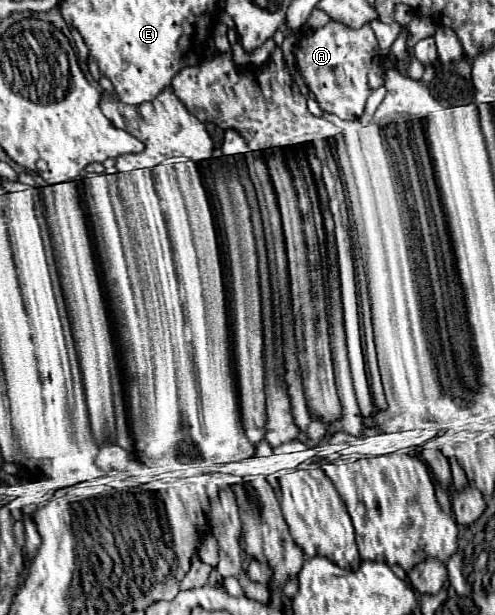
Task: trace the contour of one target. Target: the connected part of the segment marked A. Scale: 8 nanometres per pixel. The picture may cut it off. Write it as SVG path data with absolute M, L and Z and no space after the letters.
M329 21L325 27L305 35L299 41L295 59L297 59L297 69L299 69L301 77L305 79L307 87L317 95L321 109L335 113L339 119L357 119L357 117L361 117L361 113L365 109L367 97L371 95L369 85L367 85L367 71L371 67L375 51L377 51L377 39L375 39L375 33L369 25L365 25L361 29L351 29L351 27L345 27L343 23Z

